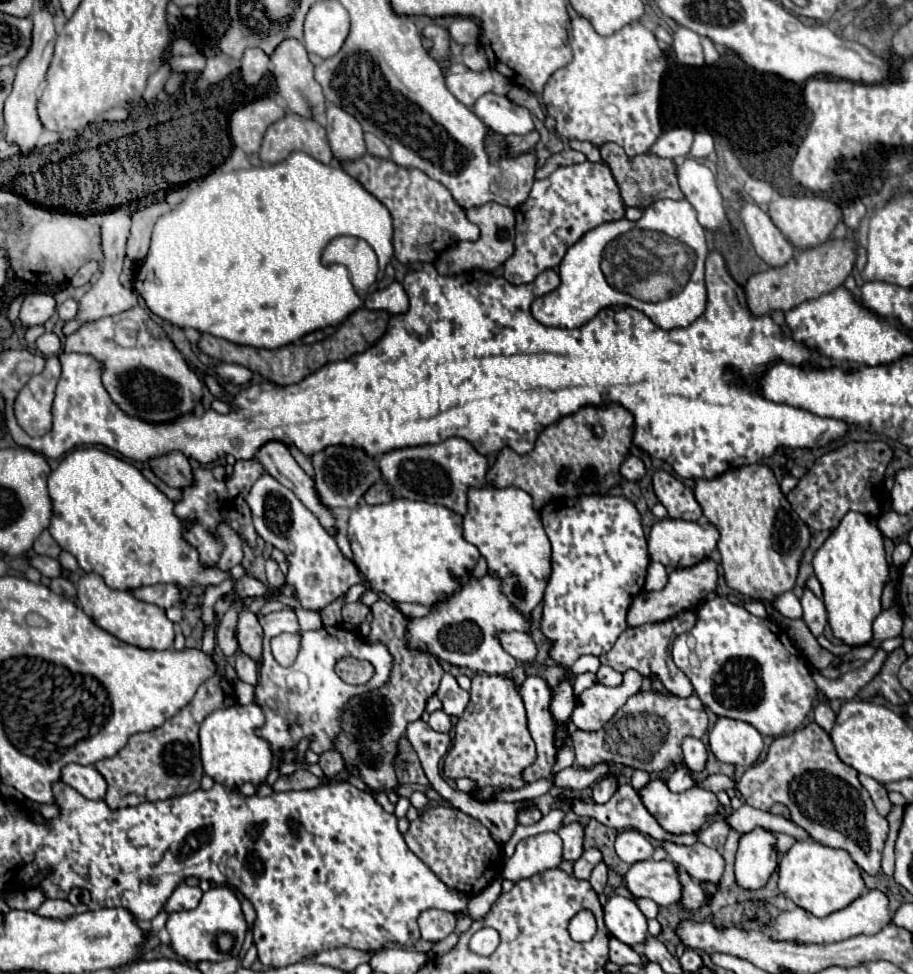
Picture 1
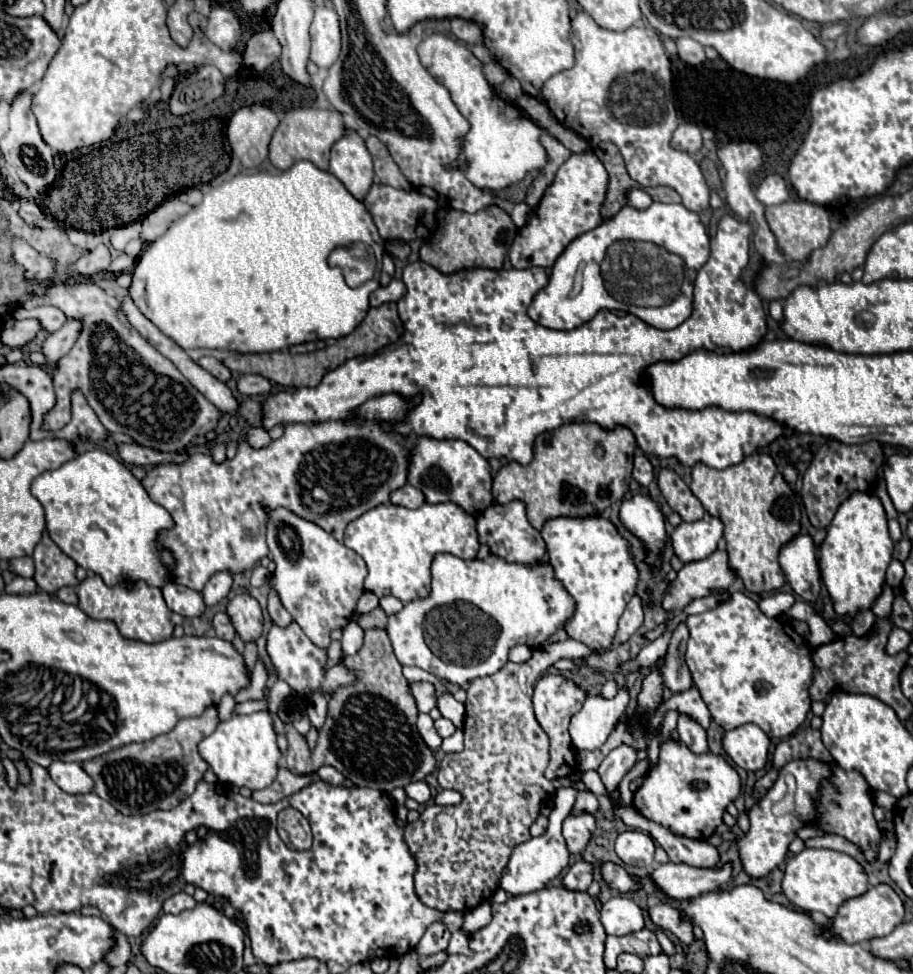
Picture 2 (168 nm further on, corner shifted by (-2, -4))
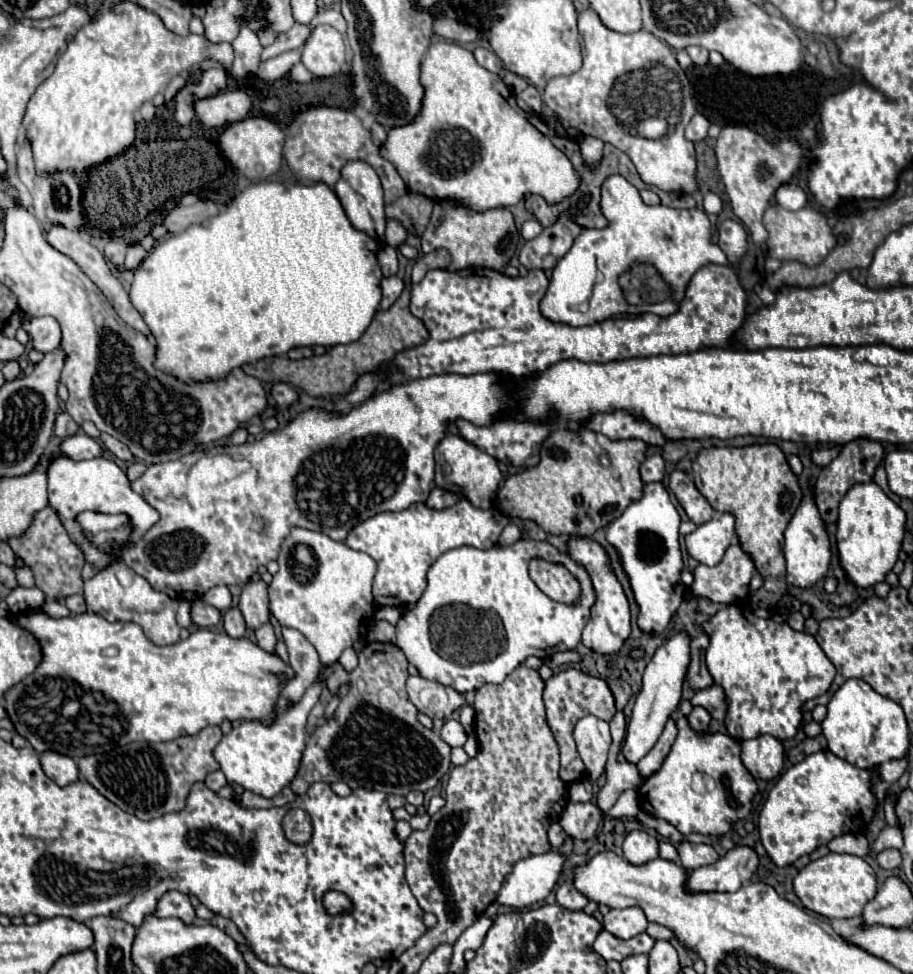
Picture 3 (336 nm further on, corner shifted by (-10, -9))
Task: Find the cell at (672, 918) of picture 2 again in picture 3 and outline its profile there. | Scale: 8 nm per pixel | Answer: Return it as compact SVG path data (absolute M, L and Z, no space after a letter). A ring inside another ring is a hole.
M652 922L646 932L648 932L652 938L656 938L656 940L670 940L670 938L674 938L674 932L672 932L670 928L666 928L666 926L662 926L662 924L656 924L656 922Z

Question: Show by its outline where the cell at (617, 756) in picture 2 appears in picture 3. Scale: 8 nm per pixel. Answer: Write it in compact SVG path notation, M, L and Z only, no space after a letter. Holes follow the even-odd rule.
M678 632L676 636L672 636L666 644L662 644L656 650L652 662L646 666L644 686L634 702L632 716L626 726L626 738L622 744L622 754L628 762L638 764L660 738L666 720L670 718L670 714L676 710L676 706L680 702L680 692L682 692L688 662L690 662L690 640L688 640L686 632Z

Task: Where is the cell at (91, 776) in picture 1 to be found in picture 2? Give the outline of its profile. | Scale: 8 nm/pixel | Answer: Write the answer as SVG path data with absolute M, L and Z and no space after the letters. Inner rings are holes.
M54 761L54 765L48 765L48 773L52 781L66 793L90 793L94 787L94 781L88 777L80 763Z

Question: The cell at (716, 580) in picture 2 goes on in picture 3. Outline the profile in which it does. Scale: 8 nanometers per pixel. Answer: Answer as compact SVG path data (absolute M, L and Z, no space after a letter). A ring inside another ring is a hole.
M730 546L716 566L700 564L694 570L694 584L690 594L696 598L710 598L712 602L732 604L748 596L748 584L754 574L754 564L742 548Z

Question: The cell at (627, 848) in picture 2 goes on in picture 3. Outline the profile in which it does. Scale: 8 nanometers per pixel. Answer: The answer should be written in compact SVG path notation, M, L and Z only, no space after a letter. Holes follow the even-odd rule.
M640 830L630 832L624 840L624 858L634 866L642 866L658 858L658 838Z

